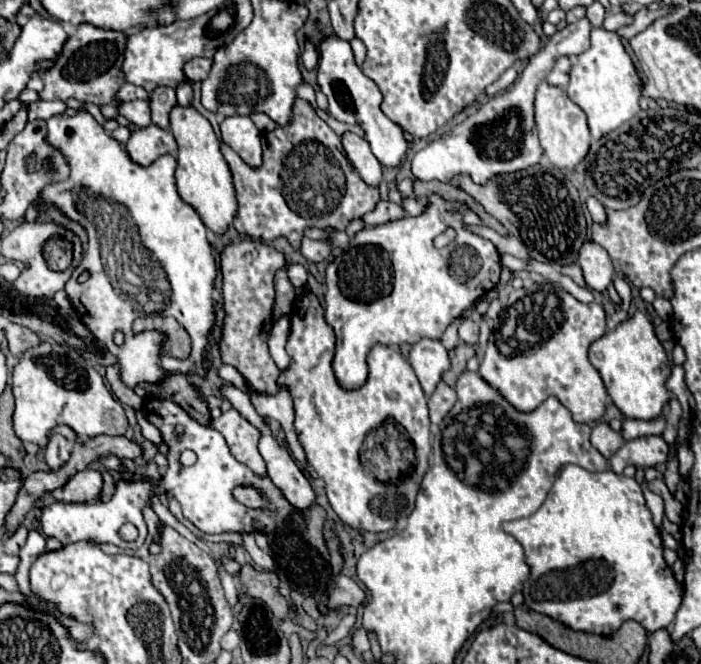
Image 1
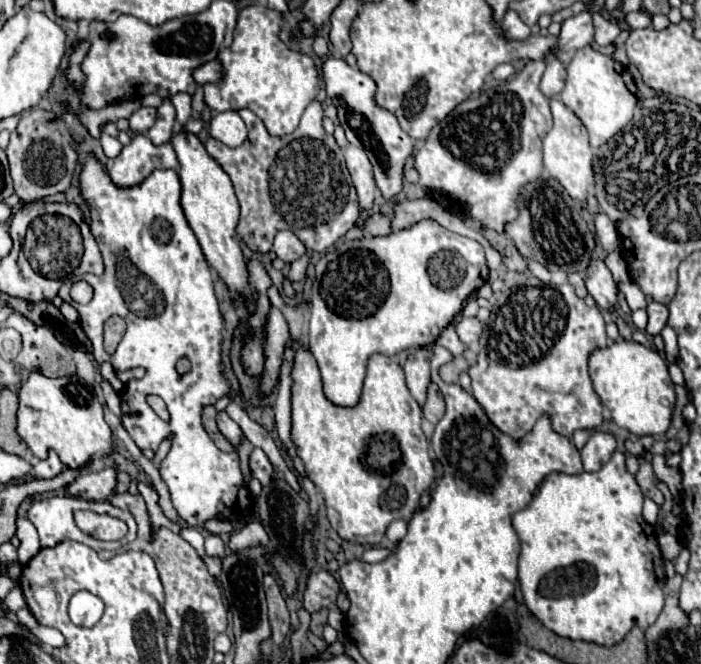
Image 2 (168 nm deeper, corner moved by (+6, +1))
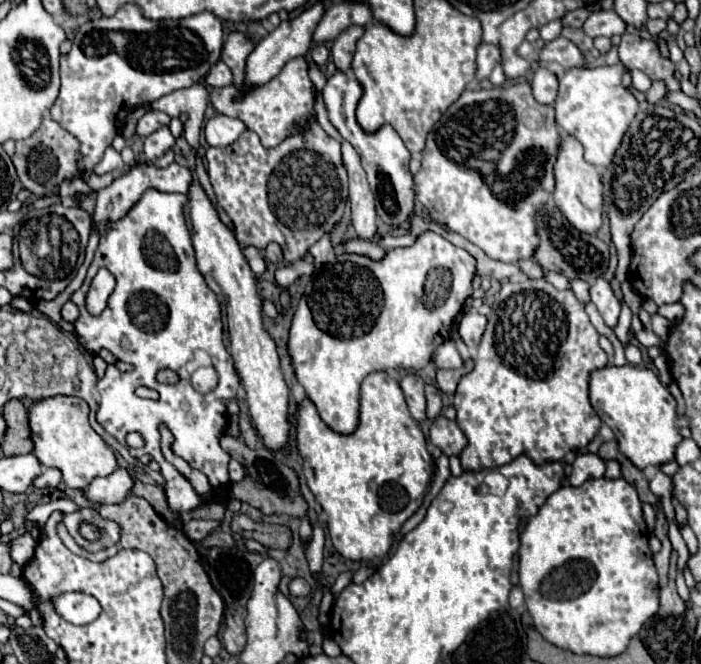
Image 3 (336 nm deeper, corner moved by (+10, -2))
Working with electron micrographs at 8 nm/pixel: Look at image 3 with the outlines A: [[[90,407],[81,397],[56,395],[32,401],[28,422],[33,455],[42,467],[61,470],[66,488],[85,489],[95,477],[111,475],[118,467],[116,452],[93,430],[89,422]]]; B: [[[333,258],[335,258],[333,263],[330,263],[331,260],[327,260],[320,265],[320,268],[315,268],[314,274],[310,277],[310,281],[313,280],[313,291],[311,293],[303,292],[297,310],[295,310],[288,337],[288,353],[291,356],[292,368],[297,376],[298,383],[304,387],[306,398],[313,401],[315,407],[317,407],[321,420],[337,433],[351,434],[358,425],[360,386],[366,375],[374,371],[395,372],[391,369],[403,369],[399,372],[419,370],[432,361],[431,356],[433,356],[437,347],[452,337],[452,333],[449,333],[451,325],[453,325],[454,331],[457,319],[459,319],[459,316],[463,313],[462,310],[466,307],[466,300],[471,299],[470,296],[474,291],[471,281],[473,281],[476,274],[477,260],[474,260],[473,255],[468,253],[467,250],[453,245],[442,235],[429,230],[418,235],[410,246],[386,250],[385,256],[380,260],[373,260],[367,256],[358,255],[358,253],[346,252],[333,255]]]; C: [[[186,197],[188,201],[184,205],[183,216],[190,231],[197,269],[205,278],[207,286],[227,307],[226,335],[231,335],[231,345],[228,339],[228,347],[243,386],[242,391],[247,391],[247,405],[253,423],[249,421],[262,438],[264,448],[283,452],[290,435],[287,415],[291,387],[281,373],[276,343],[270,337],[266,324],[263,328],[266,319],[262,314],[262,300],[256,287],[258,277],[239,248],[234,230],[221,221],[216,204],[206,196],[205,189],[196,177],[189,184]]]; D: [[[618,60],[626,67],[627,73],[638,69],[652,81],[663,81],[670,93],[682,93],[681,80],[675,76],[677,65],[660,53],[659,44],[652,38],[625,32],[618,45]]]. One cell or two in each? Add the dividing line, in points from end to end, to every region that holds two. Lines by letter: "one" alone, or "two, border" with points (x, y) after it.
A: one
B: one
C: one
D: one

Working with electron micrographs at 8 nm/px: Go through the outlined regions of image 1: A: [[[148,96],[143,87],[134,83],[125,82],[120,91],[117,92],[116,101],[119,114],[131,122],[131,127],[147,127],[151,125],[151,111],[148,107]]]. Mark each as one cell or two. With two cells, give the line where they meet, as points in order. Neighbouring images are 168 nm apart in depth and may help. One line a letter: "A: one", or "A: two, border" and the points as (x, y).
A: two, border (116, 100), (131, 100), (134, 98), (147, 100)

